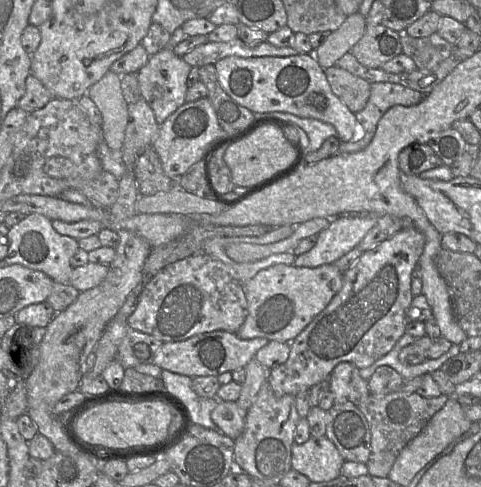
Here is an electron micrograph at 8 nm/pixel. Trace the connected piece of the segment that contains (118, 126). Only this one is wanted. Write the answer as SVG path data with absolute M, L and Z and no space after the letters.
M106 73L86 92L103 116L102 140L107 144L114 160L122 159L122 146L129 118L129 105L121 90L121 76Z

